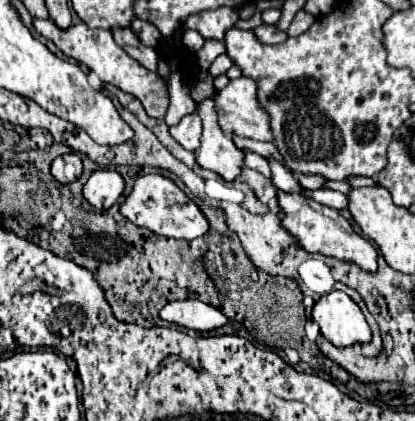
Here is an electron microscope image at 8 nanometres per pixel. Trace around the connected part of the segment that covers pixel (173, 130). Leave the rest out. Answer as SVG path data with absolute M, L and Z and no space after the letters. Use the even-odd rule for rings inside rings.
M189 113L175 127L169 127L171 137L177 143L181 143L185 149L189 149L189 151L197 151L199 149L201 131L203 131L203 127L201 127L201 121L199 121L197 113Z

